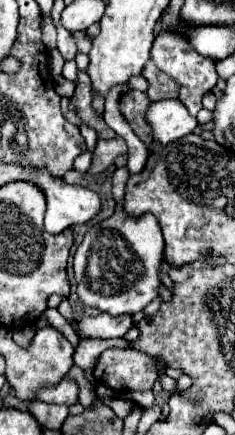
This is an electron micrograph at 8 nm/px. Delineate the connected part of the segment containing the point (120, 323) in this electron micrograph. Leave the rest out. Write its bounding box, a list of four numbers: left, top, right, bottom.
[76,312,132,338]

